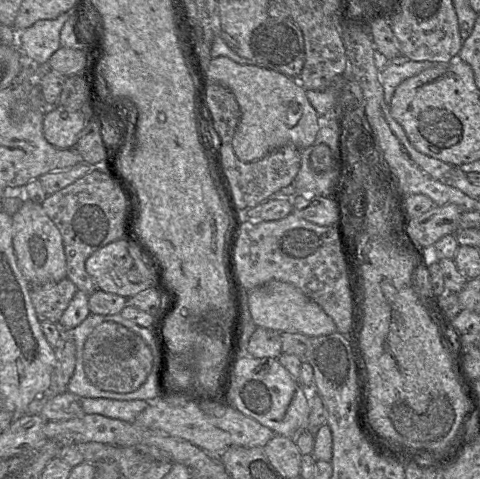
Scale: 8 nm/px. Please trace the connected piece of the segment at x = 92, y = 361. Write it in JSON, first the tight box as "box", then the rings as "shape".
{"box":[83,321,153,393],"shape":[[[105,321],[96,326],[84,343],[83,368],[88,380],[97,388],[117,393],[137,390],[152,371],[153,355],[150,347],[128,328]]]}

